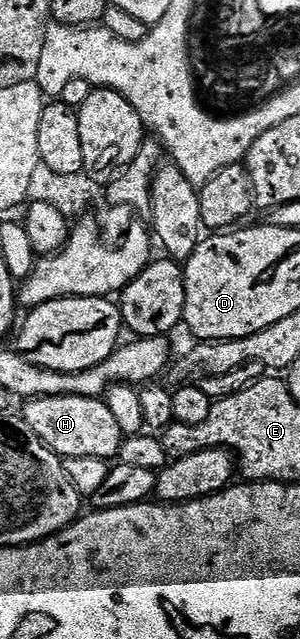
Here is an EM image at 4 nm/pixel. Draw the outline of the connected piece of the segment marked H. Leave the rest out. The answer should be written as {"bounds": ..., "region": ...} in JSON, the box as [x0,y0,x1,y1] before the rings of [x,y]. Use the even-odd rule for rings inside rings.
{"bounds":[20,397,123,461],"region":[[[32,397],[20,410],[22,421],[57,457],[92,455],[110,461],[117,458],[123,435],[105,400],[96,397]]]}

